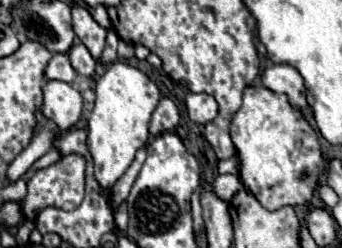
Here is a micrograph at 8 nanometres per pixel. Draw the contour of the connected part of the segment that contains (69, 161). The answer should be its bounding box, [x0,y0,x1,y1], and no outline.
[24,156,84,220]

